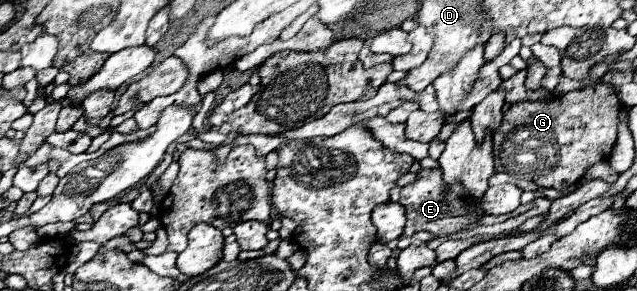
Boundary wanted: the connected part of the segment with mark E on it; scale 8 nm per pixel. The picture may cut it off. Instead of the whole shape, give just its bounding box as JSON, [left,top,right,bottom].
[400,169,486,235]

